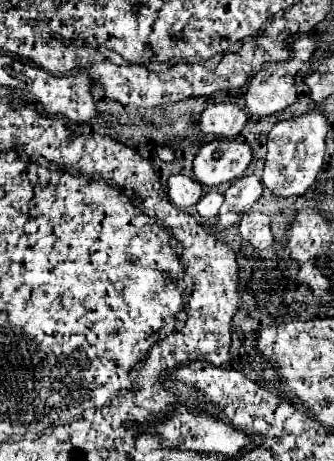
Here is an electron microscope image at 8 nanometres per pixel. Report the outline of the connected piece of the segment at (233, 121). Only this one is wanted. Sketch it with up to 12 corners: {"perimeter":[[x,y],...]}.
{"perimeter":[[231,103],[209,105],[199,119],[205,135],[235,137],[247,121]]}

